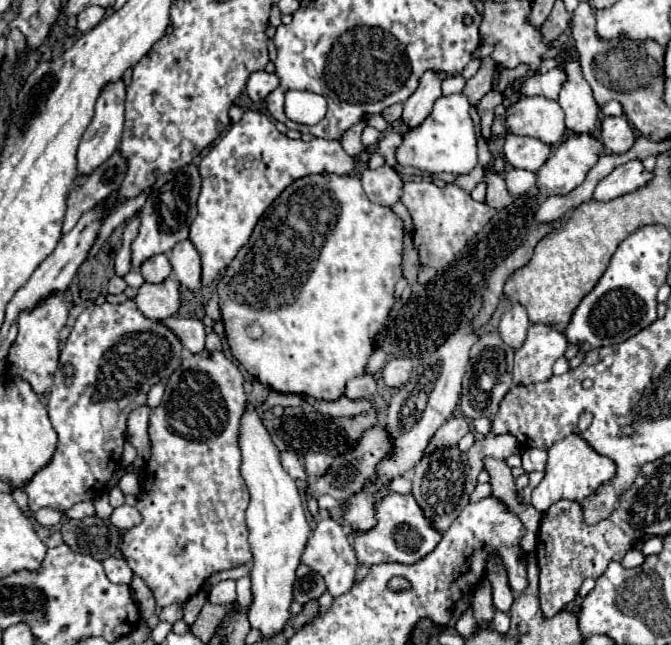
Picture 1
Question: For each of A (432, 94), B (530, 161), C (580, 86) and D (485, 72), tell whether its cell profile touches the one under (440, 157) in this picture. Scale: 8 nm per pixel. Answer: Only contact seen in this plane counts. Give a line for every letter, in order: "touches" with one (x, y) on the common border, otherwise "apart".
A: touches (426, 117)
B: apart
C: apart
D: touches (466, 98)

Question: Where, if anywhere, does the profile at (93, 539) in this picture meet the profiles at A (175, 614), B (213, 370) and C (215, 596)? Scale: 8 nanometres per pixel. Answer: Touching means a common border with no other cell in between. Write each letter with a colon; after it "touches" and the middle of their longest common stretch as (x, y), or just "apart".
A: apart
B: touches (120, 544)
C: apart

